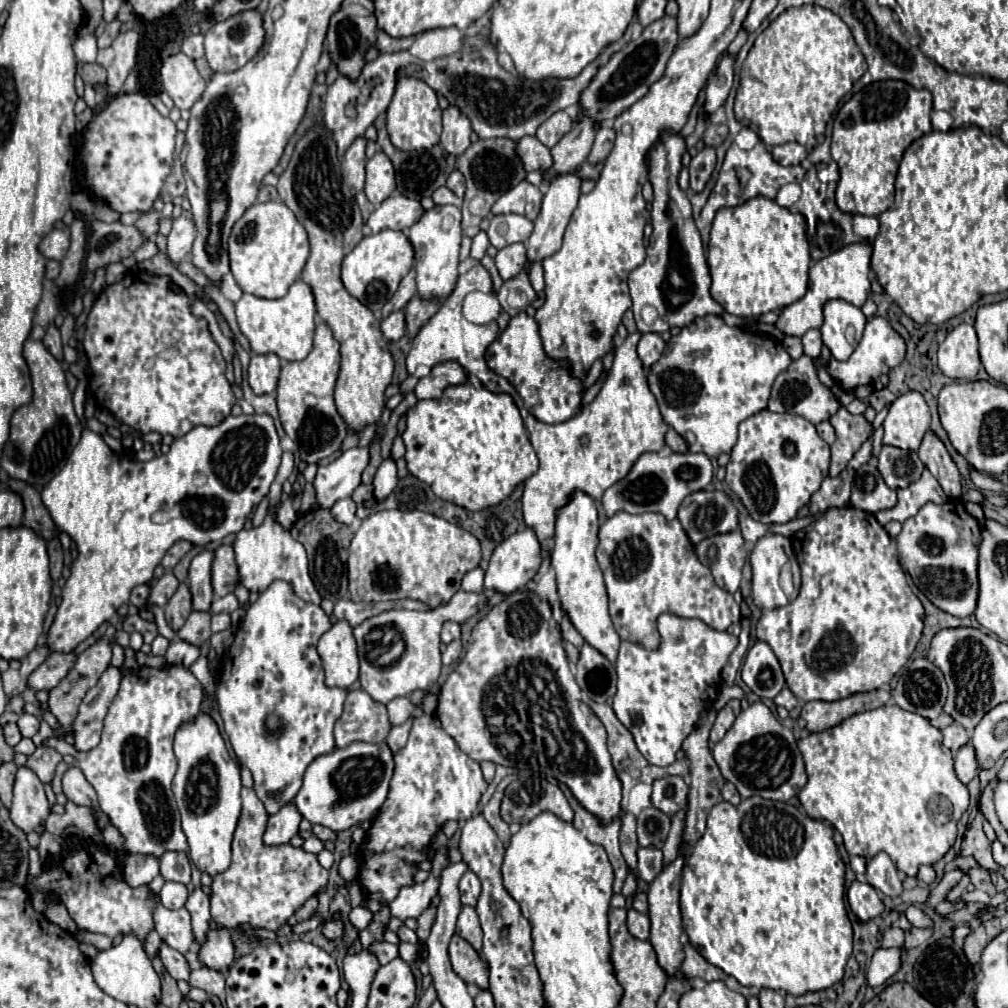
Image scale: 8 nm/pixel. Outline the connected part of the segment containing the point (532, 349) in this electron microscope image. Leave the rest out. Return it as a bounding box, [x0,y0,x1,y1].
[487,311,583,423]

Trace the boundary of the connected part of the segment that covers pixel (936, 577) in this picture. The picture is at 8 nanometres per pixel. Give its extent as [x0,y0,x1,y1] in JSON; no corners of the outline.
[897,499,981,617]

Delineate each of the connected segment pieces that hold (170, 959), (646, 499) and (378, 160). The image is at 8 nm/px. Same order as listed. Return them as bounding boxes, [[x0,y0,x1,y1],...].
[[159,943,189,981],[601,453,713,519],[365,151,395,205]]

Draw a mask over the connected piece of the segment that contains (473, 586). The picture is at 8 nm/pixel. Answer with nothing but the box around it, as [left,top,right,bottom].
[461,568,484,593]

